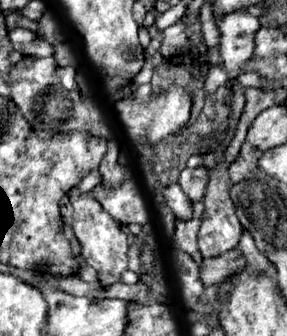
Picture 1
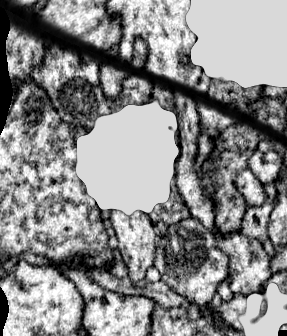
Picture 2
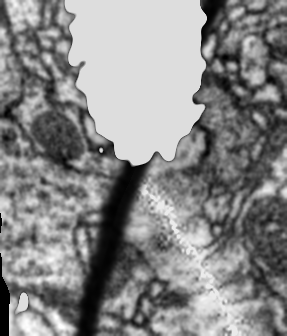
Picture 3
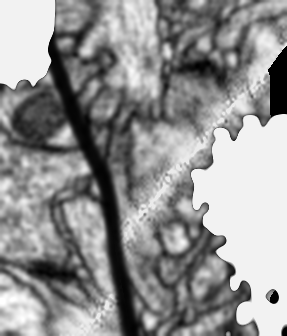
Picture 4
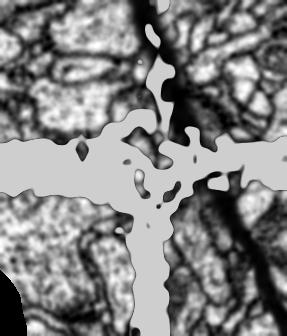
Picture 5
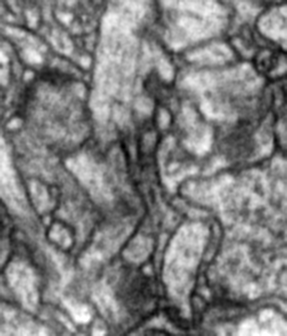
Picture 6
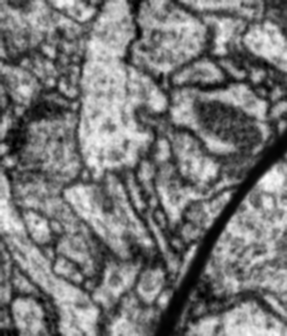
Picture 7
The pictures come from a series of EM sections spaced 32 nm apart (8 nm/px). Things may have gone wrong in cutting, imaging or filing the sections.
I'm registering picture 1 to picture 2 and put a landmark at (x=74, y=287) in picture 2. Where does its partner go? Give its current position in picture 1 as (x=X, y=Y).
(x=38, y=294)

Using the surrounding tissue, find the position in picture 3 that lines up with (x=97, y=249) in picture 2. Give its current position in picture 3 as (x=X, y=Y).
(x=71, y=288)

